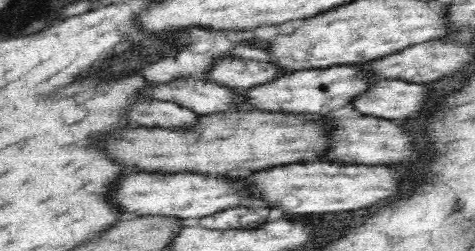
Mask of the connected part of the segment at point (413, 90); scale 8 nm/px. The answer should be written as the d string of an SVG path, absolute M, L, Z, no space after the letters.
M403 79L375 80L361 96L351 102L362 116L377 118L413 118L427 108L429 86L415 84Z

